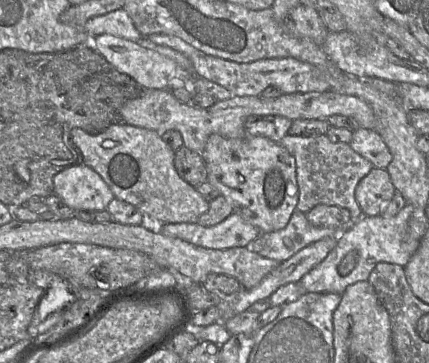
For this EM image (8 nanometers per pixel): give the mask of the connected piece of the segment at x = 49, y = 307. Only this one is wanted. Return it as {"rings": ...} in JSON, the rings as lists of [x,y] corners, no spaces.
{"rings":[[[54,275],[48,289],[37,304],[27,330],[28,338],[36,338],[39,334],[39,325],[51,313],[63,310],[70,299],[71,294],[64,279],[59,275]]]}

